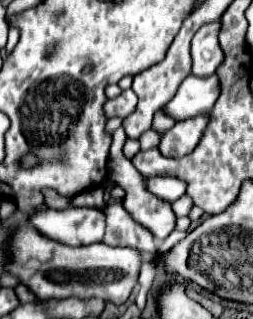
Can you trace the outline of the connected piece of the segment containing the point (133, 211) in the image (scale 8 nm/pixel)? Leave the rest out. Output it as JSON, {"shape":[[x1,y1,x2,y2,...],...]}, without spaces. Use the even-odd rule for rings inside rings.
{"shape":[[119,126,115,132,113,132,113,144,111,144,111,160,109,160,109,178,121,186,127,194,123,198,123,206,125,210,139,222,143,224,157,240,165,240,173,228,175,228,175,222,177,222,177,216,175,212,171,210,171,202,161,202,161,198,157,198,155,194,149,194,147,186,145,186,145,178,133,168,131,160,123,156,123,144,125,144,125,130,123,126]]}

